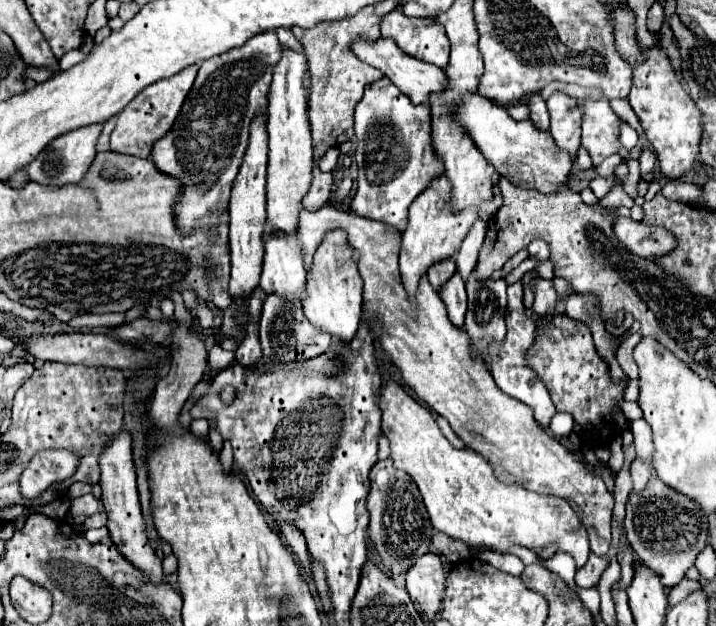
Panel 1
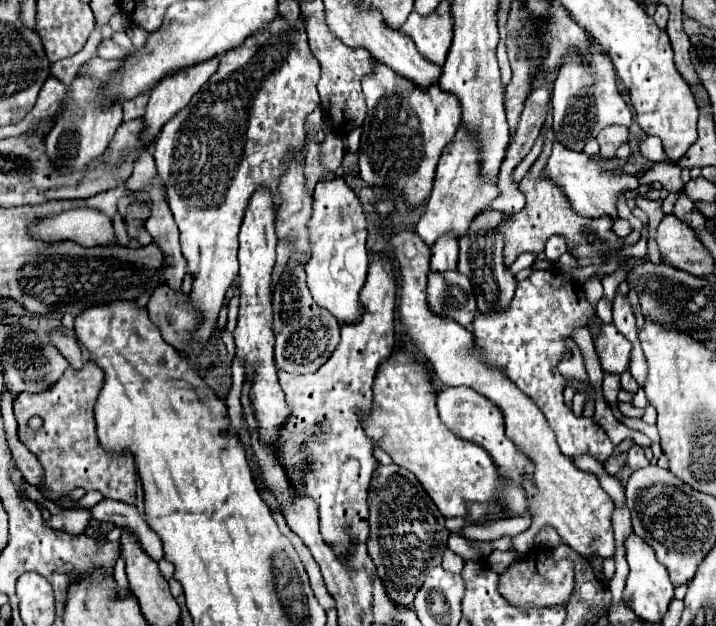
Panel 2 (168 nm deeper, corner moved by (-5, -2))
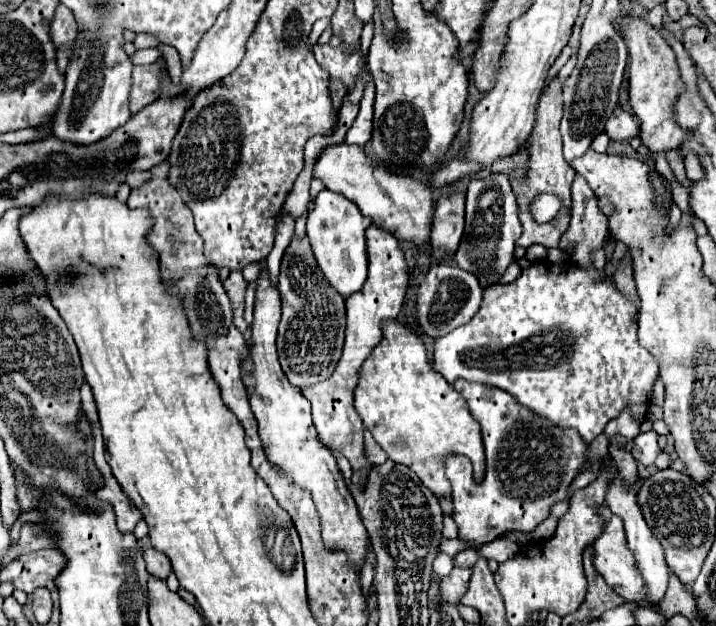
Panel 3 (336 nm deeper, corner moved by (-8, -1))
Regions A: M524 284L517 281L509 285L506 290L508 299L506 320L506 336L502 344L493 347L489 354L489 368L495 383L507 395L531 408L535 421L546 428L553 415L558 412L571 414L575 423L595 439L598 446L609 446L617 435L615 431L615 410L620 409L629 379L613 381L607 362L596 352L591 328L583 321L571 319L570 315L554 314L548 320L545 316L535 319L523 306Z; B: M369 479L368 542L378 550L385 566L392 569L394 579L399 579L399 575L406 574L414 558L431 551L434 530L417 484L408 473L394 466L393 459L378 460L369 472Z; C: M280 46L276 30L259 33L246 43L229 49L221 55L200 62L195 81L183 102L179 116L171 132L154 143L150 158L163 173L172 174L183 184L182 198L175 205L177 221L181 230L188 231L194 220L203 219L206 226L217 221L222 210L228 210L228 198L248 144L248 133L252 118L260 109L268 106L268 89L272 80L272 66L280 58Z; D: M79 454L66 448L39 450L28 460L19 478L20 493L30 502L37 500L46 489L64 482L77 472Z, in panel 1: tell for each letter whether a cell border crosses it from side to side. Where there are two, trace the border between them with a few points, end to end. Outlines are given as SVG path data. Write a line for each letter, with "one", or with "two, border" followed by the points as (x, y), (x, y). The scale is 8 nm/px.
A: two, border (537, 319), (535, 322), (534, 340), (524, 352), (525, 363), (546, 388), (556, 411)
B: one
C: one
D: one

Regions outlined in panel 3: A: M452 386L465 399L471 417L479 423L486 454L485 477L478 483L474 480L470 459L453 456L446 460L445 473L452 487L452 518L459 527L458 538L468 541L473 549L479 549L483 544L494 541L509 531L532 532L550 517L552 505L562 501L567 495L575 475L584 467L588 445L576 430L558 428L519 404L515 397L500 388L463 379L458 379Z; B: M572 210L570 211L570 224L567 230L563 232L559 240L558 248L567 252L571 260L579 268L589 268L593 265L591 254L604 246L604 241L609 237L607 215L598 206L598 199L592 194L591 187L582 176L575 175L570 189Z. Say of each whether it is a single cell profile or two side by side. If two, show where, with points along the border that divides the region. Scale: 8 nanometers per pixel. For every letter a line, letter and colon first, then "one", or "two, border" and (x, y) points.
A: one
B: one

